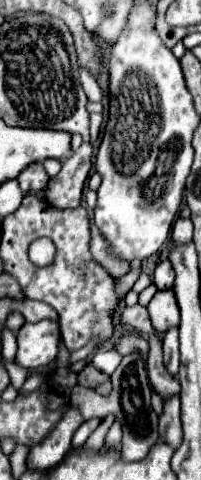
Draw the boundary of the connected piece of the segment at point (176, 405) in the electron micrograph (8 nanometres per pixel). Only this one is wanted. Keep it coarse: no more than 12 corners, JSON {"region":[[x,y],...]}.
{"region":[[180,398],[164,402],[160,442],[182,446]]}

